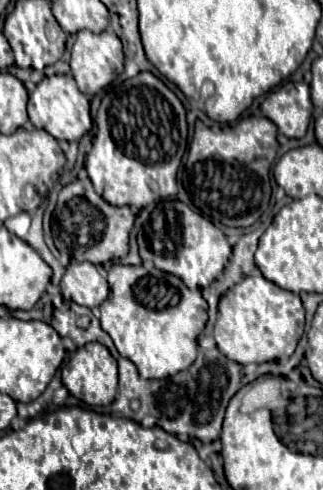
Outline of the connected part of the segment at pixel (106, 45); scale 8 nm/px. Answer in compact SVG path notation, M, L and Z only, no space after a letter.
M107 29L99 35L93 35L91 31L79 31L77 41L71 49L70 69L77 81L77 87L85 95L95 95L103 87L107 87L111 81L117 79L117 75L123 71L123 49L119 43L119 37Z

